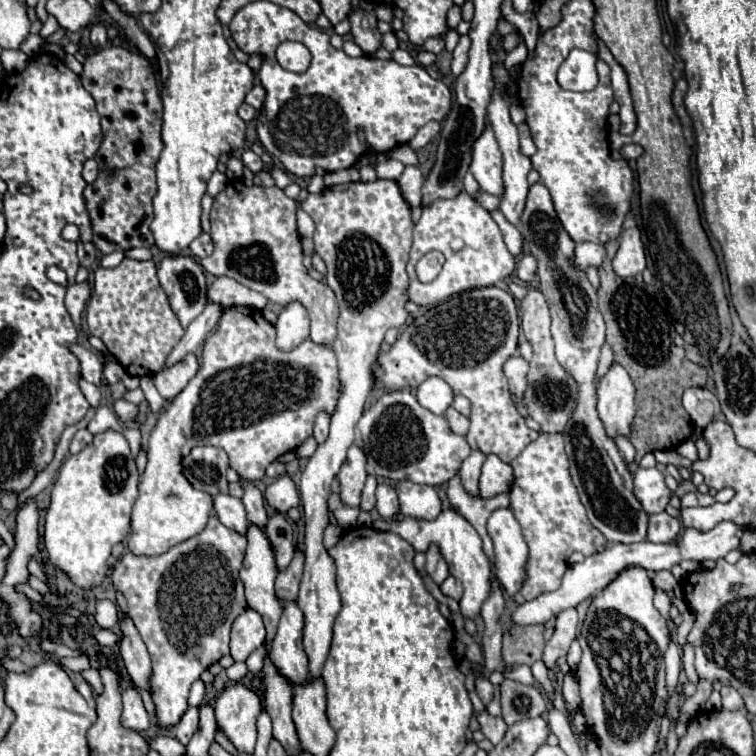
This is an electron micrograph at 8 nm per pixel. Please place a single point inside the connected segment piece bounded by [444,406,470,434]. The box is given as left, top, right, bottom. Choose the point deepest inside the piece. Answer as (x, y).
(458, 423)

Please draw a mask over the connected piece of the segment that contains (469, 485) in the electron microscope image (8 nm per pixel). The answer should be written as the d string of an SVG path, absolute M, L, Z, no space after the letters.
M474 450L464 462L462 462L462 468L460 468L460 478L462 478L462 486L466 488L468 494L472 496L478 496L478 478L480 478L480 470L482 470L482 464L484 464L486 456L478 450Z

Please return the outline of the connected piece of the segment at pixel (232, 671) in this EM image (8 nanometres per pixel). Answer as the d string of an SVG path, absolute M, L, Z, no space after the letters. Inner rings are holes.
M234 662L226 672L228 672L228 678L230 678L230 680L238 682L238 680L242 680L242 678L248 674L248 668L246 668L244 662Z

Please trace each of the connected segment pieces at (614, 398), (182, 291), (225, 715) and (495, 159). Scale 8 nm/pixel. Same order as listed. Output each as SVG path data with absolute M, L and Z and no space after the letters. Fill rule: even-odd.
M612 364L598 382L598 414L608 436L630 436L634 418L634 384L624 366Z
M166 256L158 268L158 280L184 328L202 314L208 298L206 276L198 262L190 256Z
M242 684L228 686L216 700L216 724L236 746L236 750L254 754L256 718L262 710L260 698Z
M490 126L474 140L472 146L472 162L470 172L474 174L480 188L488 194L500 196L504 192L502 184L502 154L498 150L498 142Z

